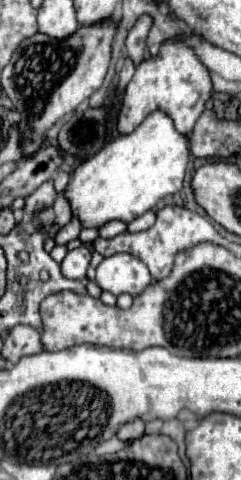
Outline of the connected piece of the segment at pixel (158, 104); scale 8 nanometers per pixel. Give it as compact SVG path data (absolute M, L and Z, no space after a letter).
M173 36L161 44L161 50L157 56L151 56L149 60L143 60L135 76L125 88L125 96L121 100L121 110L117 116L117 130L121 134L133 132L153 110L167 112L175 128L183 134L189 134L197 122L197 118L205 110L205 102L211 98L213 84L209 70L203 66L195 50L189 46L189 36Z

